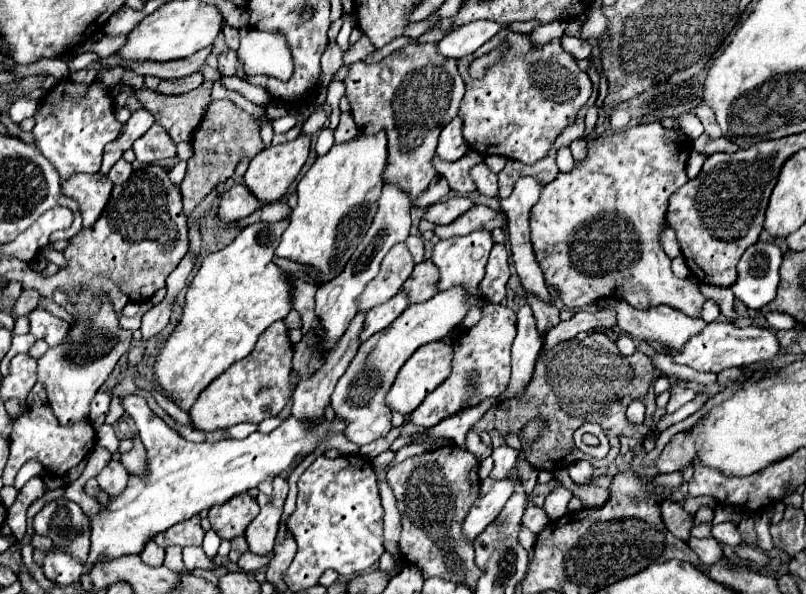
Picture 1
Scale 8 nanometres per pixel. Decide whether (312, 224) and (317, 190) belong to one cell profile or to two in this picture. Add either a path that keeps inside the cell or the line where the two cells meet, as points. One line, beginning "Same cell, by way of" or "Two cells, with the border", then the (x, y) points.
Same cell, by way of (315, 207)

